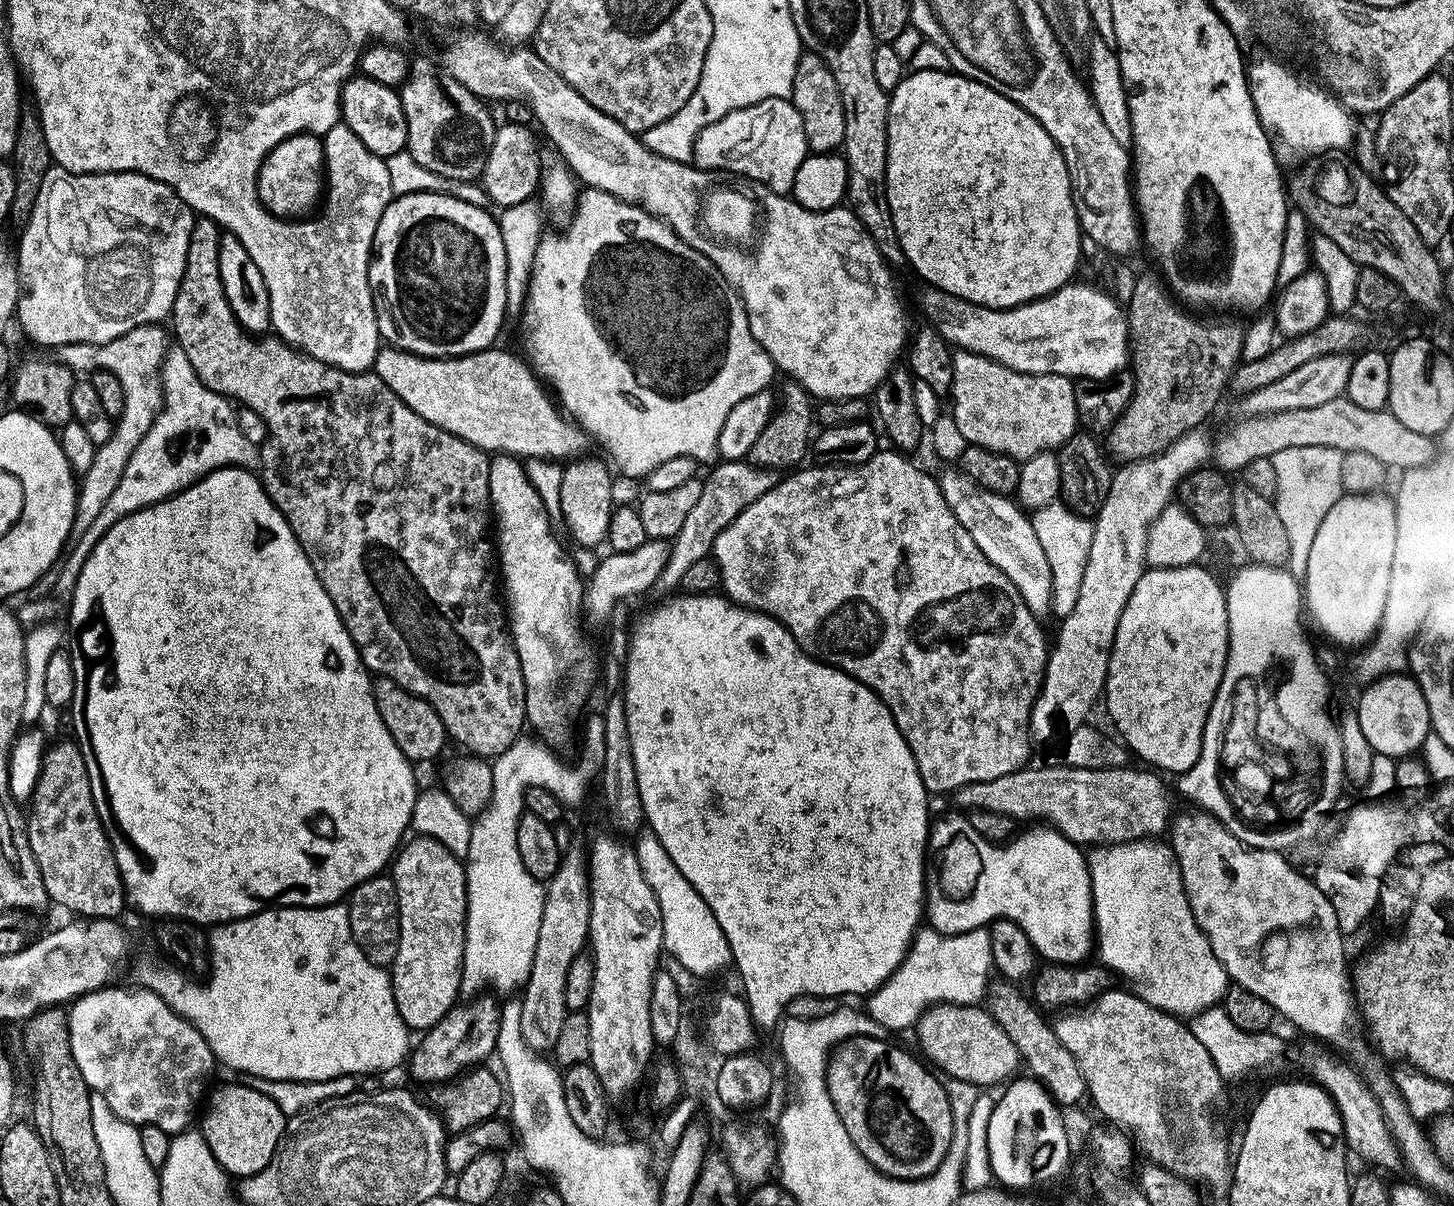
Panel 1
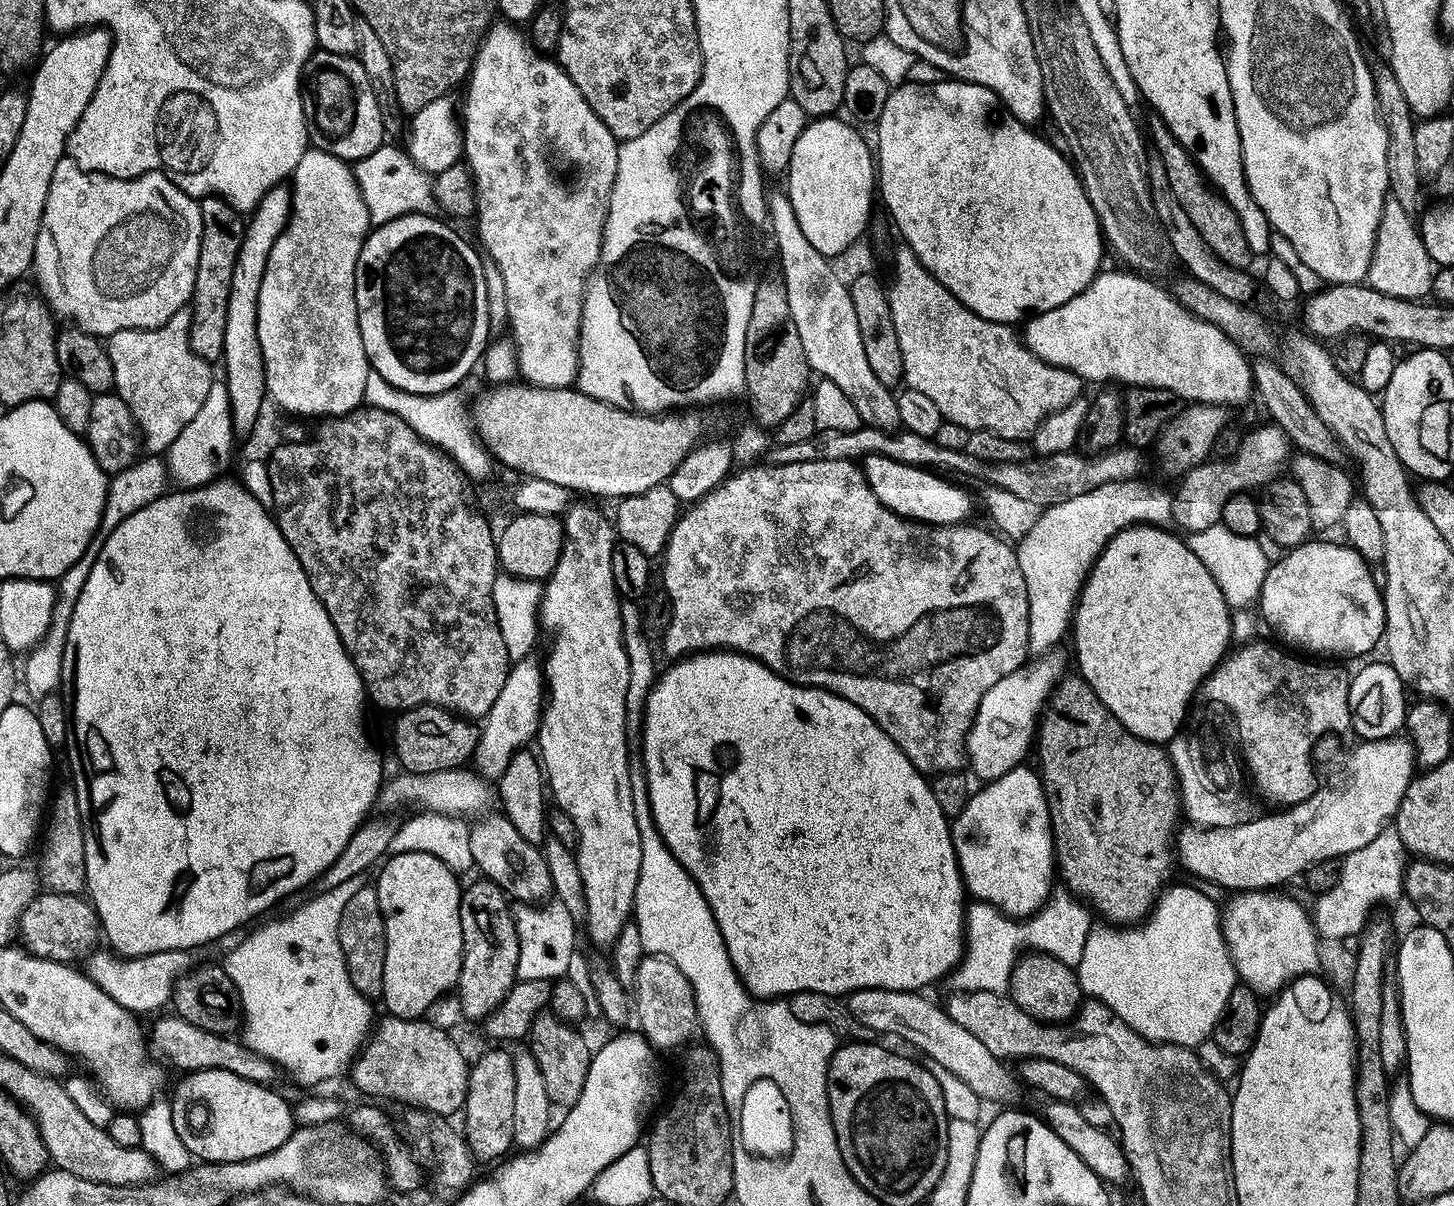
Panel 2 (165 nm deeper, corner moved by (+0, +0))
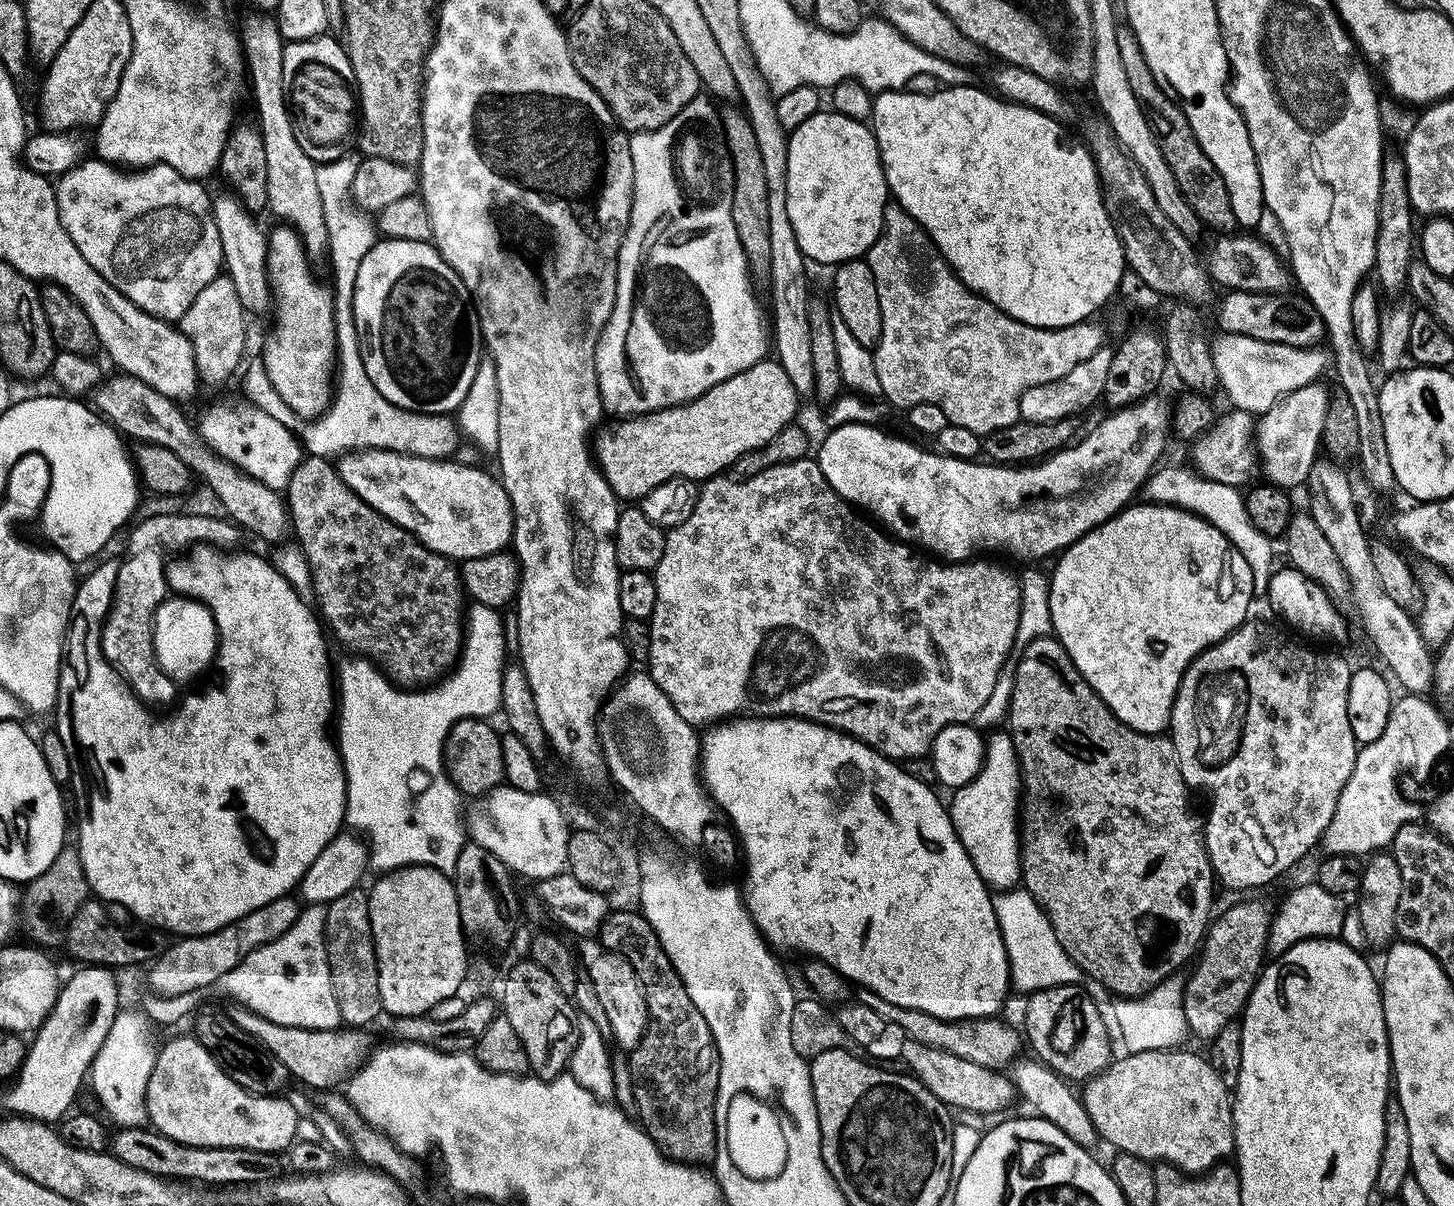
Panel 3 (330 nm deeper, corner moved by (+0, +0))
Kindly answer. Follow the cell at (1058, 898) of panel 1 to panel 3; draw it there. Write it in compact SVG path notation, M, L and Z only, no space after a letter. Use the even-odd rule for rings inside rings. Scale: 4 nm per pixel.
M1004 730L993 732L996 733L986 740L980 773L969 784L951 793L950 815L970 862L974 862L974 870L978 870L989 889L1007 890L1021 883L1018 809L1022 804L1022 785L1012 737Z

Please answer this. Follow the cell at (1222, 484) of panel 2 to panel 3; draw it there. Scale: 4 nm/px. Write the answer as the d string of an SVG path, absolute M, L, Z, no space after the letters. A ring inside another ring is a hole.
M1323 383L1307 384L1298 390L1294 390L1290 395L1282 397L1268 412L1263 413L1255 421L1254 447L1258 453L1258 464L1264 470L1263 479L1277 488L1293 490L1305 483L1318 458L1322 445L1322 426L1326 422L1326 412L1330 403L1330 392L1323 388Z

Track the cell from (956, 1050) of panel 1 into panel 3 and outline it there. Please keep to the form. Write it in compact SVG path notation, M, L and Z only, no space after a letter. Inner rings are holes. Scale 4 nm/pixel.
M1164 1048L1162 1050L1146 1050L1145 1052L1128 1052L1124 1057L1113 1059L1104 1071L1093 1076L1091 1080L1083 1085L1084 1094L1082 1092L1082 1101L1090 1121L1096 1127L1099 1139L1105 1144L1113 1144L1117 1153L1126 1153L1137 1156L1139 1159L1149 1162L1163 1162L1171 1164L1173 1168L1179 1168L1184 1174L1203 1174L1210 1168L1214 1168L1225 1163L1224 1160L1233 1155L1236 1151L1236 1139L1234 1138L1234 1118L1232 1117L1233 1093L1226 1086L1226 1082L1222 1082L1222 1078L1218 1078L1218 1070L1214 1070L1214 1066L1208 1060L1207 1055L1196 1052L1184 1052L1180 1048Z

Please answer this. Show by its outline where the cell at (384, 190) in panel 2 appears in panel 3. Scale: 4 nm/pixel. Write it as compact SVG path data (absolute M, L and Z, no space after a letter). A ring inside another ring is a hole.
M349 154L316 167L316 183L322 198L324 222L328 234L327 255L333 266L334 280L332 304L335 310L336 379L329 406L314 419L300 419L274 389L269 375L266 374L263 357L258 354L252 359L249 357L244 366L246 400L297 434L309 455L326 458L364 448L376 448L426 458L447 459L455 455L462 440L457 421L447 413L406 411L390 403L378 393L378 388L370 381L370 376L366 374L365 363L362 362L360 339L354 322L354 286L362 259L378 242L378 230L375 221L367 213L348 214L348 208L350 209L348 201L358 164L359 159Z

